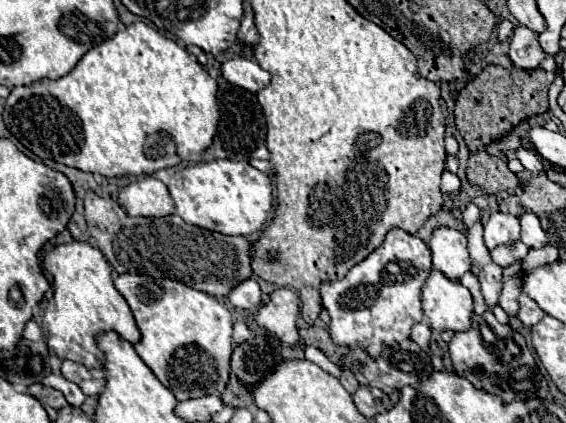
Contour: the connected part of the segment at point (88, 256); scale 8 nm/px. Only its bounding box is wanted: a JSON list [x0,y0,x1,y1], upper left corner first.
[42,240,140,368]

